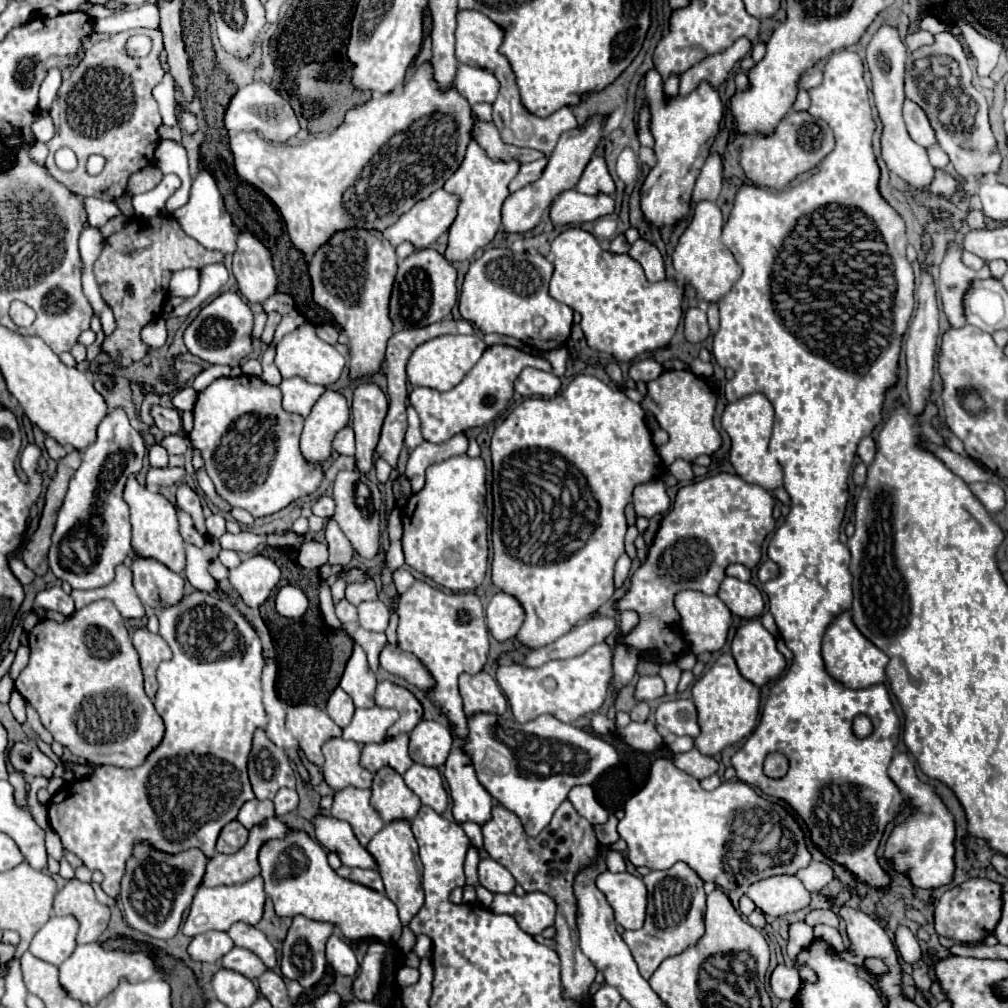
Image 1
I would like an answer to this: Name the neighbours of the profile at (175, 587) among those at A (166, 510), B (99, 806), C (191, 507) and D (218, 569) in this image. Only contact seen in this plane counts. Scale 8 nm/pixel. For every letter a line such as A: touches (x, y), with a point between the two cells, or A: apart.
A: touches (158, 560)
B: touches (171, 604)
C: apart
D: apart

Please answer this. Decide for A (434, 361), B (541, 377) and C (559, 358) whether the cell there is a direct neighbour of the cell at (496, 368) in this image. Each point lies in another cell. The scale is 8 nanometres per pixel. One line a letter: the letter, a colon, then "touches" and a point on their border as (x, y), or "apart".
A: touches (456, 383)
B: touches (526, 367)
C: touches (549, 362)

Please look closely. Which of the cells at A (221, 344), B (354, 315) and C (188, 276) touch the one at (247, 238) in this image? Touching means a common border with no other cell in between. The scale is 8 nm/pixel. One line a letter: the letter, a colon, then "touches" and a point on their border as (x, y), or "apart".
A: touches (242, 296)
B: apart
C: apart

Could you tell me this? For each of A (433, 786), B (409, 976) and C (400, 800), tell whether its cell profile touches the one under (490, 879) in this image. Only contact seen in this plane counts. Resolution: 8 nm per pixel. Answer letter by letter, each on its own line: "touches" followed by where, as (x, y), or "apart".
A: apart
B: apart
C: apart

